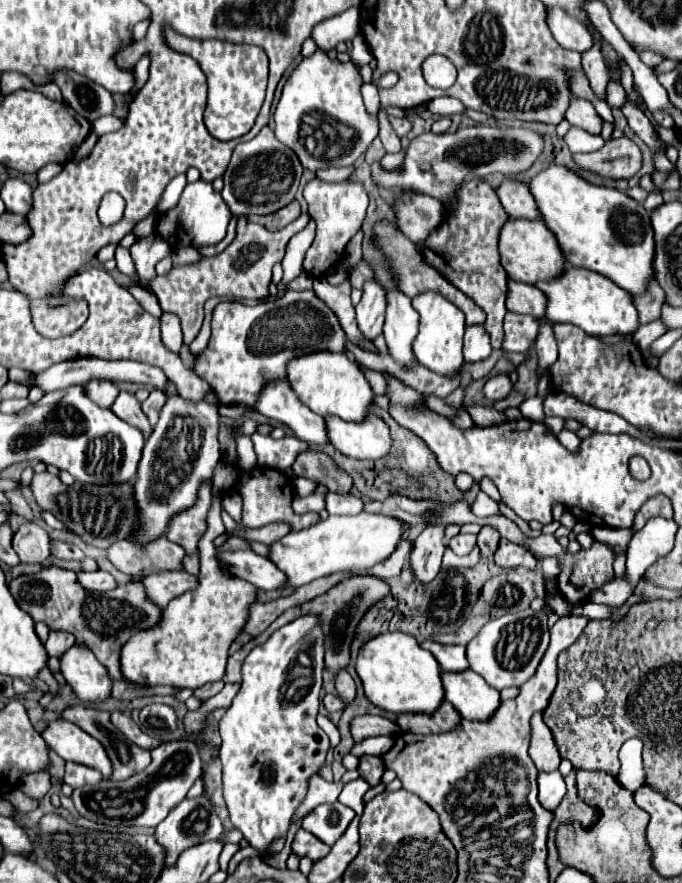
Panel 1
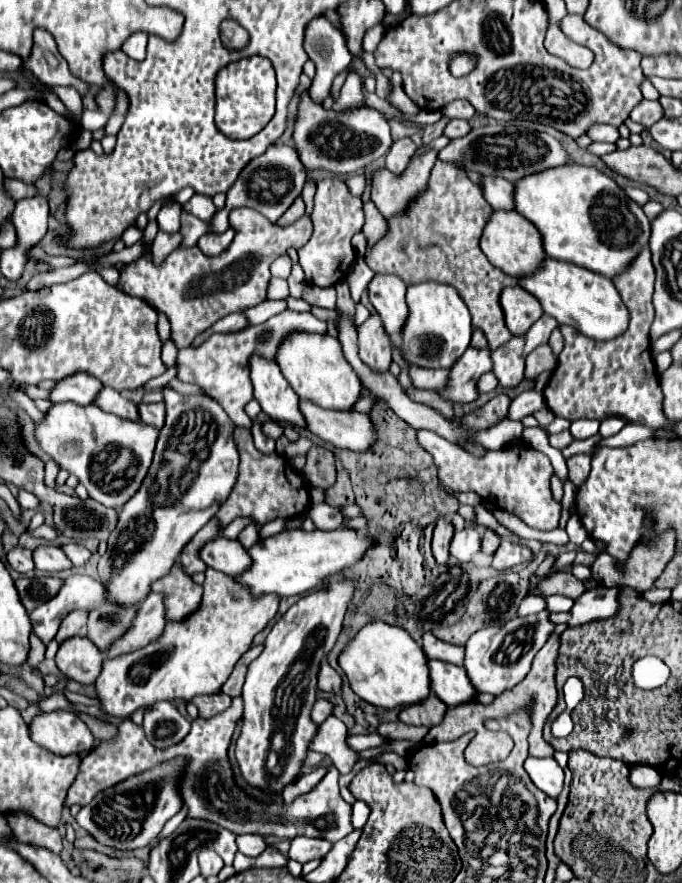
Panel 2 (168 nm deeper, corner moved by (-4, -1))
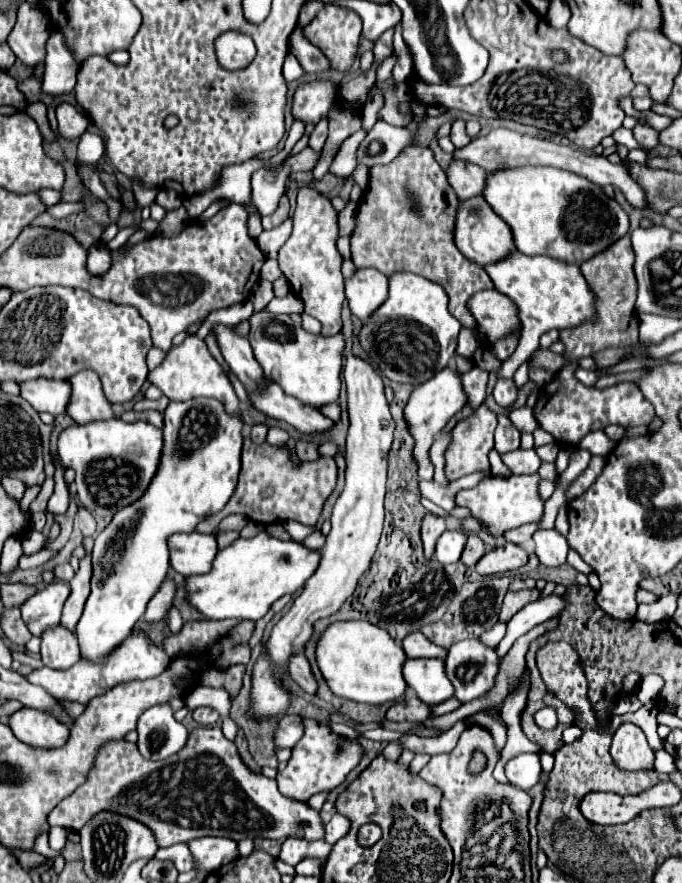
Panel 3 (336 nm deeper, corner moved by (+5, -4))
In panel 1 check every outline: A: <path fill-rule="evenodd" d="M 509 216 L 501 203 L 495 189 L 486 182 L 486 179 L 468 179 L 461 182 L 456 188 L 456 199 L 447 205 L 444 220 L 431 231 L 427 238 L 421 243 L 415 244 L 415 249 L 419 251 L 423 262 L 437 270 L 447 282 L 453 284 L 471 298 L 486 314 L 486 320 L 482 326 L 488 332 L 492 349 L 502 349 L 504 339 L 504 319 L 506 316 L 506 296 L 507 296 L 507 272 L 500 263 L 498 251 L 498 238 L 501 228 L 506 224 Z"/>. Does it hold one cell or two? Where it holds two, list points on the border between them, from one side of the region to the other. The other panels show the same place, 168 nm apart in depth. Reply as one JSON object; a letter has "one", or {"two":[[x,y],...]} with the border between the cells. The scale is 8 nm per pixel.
{"A":"one"}

